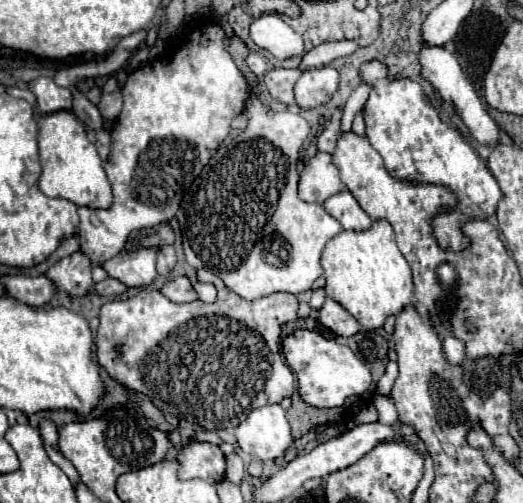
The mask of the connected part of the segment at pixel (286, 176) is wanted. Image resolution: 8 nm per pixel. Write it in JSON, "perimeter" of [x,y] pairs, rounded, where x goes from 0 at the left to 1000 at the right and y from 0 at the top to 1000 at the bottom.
{"perimeter":[[[488,187],[468,203],[465,227],[472,231],[472,254],[415,294],[346,398],[335,433],[346,449],[354,513],[369,533],[403,537],[465,596],[495,596],[522,581],[572,584],[591,577],[614,549],[614,497],[625,477],[656,453],[618,417],[614,406],[591,406],[568,390],[572,302],[595,274],[595,250],[587,239],[568,223],[522,219]]]}

